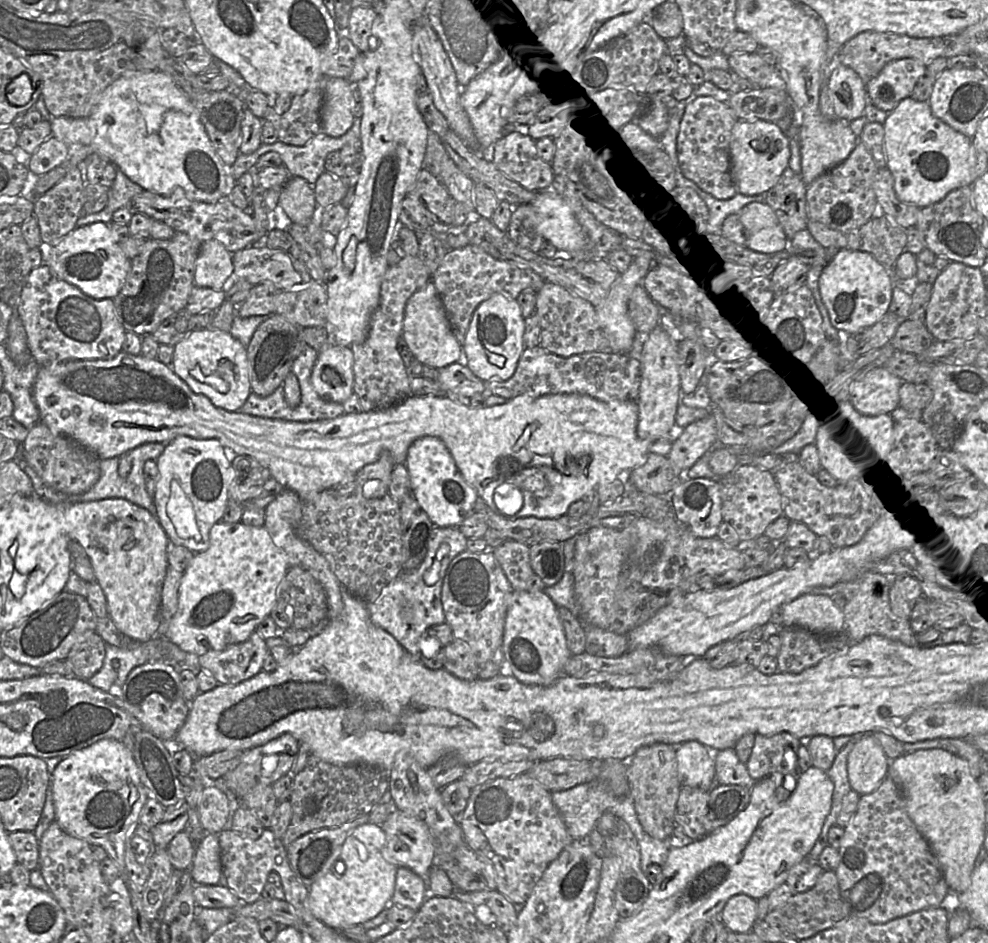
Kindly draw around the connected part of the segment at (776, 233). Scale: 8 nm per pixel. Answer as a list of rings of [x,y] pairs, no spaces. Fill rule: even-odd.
[[[751,202],[739,212],[744,227],[745,247],[760,253],[774,253],[789,245],[783,228],[767,203]]]

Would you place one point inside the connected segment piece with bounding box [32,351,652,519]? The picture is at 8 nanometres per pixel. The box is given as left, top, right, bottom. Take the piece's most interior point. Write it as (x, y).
(533, 456)

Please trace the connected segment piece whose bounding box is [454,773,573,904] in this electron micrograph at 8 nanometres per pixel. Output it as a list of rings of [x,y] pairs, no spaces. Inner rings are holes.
[[[520,774],[520,775],[516,775],[514,777],[511,778],[497,778],[494,779],[492,781],[486,782],[482,785],[479,785],[477,787],[475,787],[474,789],[471,790],[468,801],[467,801],[467,805],[465,807],[465,809],[463,810],[461,815],[457,815],[454,817],[459,817],[459,825],[463,831],[463,835],[465,838],[465,841],[467,843],[467,845],[476,852],[476,854],[478,855],[478,857],[483,860],[486,863],[489,863],[490,865],[492,865],[493,869],[494,869],[494,873],[495,873],[495,881],[497,883],[497,891],[499,893],[501,893],[502,895],[504,895],[511,903],[513,904],[524,904],[528,897],[530,896],[531,892],[533,891],[534,887],[536,886],[536,884],[539,882],[539,880],[541,879],[543,873],[545,872],[545,870],[547,869],[547,867],[559,856],[559,854],[562,852],[562,850],[569,845],[573,838],[570,836],[567,827],[564,823],[564,820],[562,818],[562,816],[560,815],[559,811],[557,810],[557,808],[555,807],[555,805],[553,804],[552,798],[551,798],[551,792],[549,790],[547,790],[544,786],[542,786],[537,780],[535,780],[534,778],[532,778],[530,775],[528,774]]]

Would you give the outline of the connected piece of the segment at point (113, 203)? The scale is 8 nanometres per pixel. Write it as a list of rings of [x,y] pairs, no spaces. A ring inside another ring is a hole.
[[[116,165],[115,171],[115,179],[109,188],[106,206],[97,213],[80,216],[76,222],[76,227],[93,222],[109,224],[112,221],[114,211],[119,208],[131,208],[133,197],[144,190],[140,185],[131,181]]]

